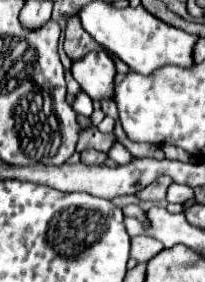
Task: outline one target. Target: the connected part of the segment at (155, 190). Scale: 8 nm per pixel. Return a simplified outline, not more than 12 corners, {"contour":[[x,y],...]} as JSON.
{"contour":[[160,176],[136,196],[142,200],[166,198],[170,176]]}

